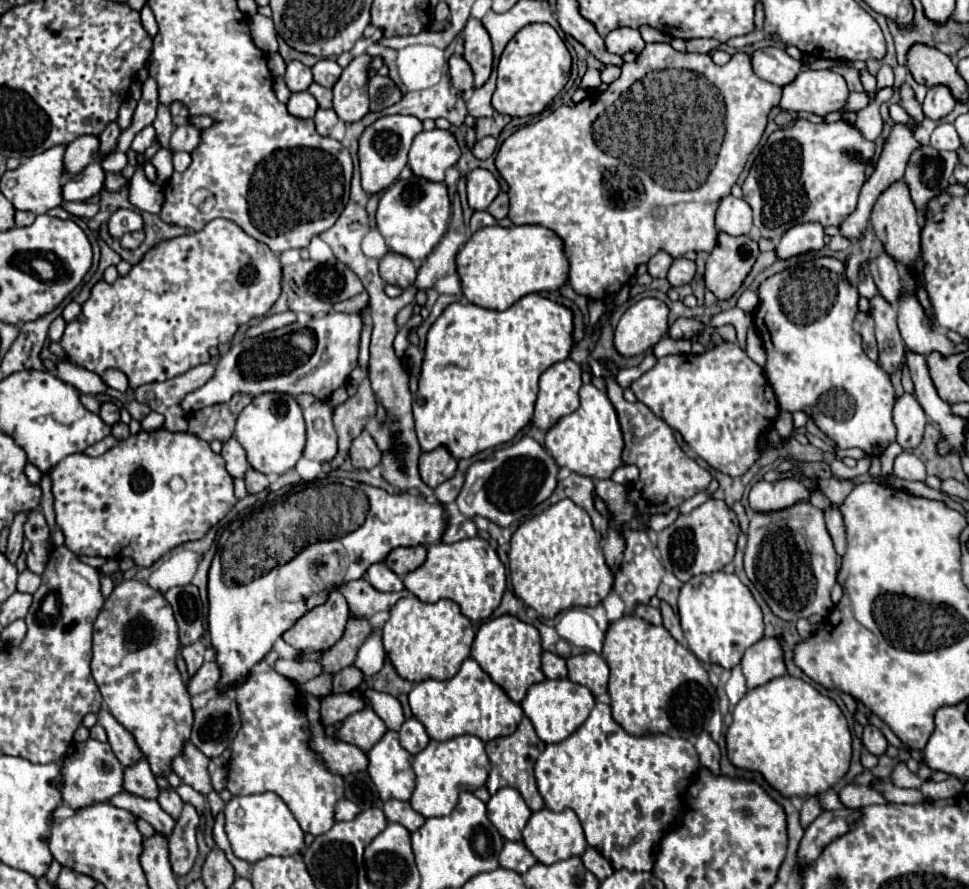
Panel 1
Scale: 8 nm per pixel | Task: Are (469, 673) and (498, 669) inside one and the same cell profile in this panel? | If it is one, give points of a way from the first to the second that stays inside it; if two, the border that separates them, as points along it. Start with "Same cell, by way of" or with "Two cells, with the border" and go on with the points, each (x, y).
Two cells, with the border (470, 656), (507, 693), (511, 701), (521, 704)

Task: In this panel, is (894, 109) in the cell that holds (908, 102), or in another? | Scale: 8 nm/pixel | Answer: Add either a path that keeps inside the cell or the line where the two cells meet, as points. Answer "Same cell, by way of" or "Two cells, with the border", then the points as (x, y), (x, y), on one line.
Two cells, with the border (897, 101), (907, 111), (907, 115), (915, 121), (916, 129)

